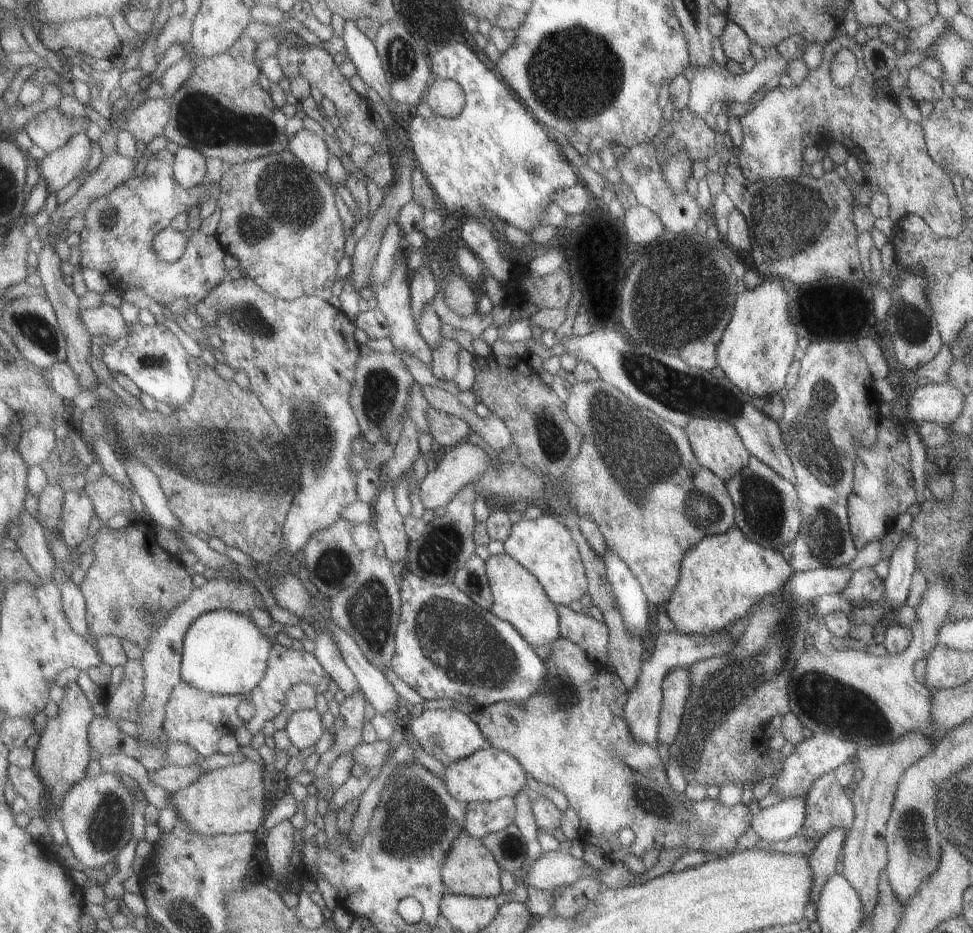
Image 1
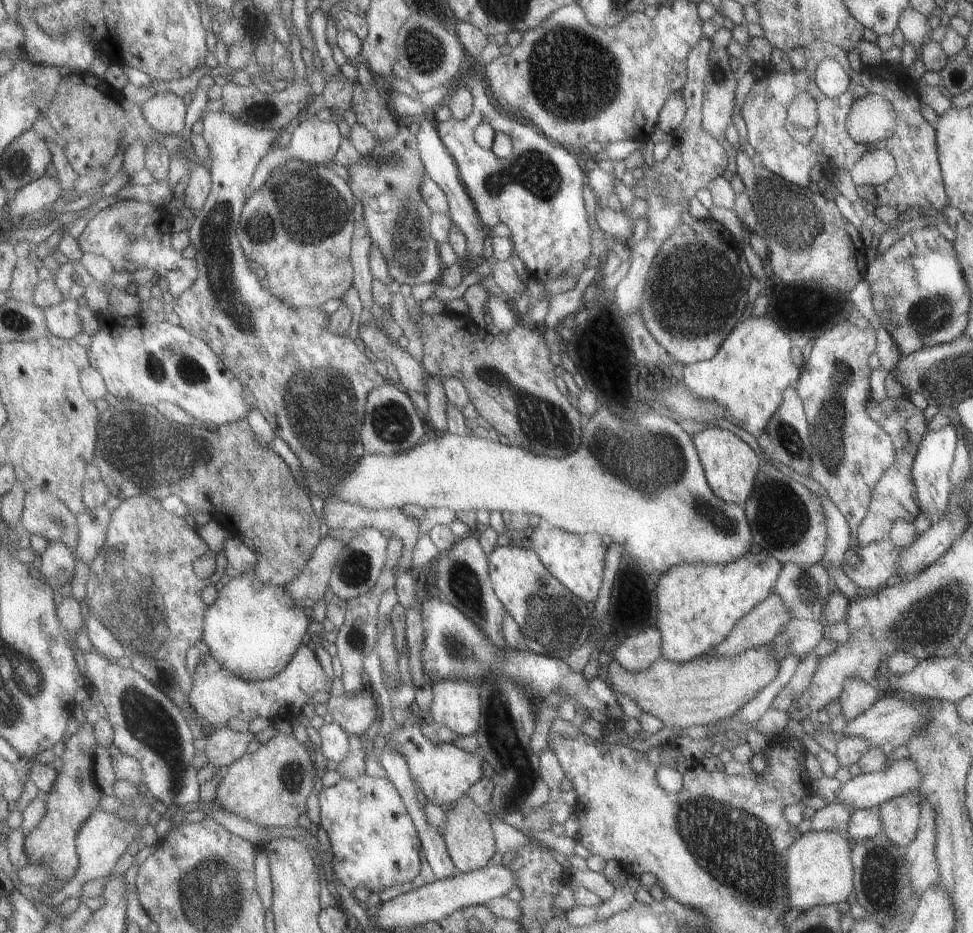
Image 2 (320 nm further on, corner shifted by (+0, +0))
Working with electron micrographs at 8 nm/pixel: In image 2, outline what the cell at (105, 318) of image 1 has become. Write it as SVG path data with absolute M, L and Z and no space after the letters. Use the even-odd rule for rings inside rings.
M65 298L59 304L45 307L44 313L49 335L64 339L73 339L81 332L81 320L77 316L80 298Z

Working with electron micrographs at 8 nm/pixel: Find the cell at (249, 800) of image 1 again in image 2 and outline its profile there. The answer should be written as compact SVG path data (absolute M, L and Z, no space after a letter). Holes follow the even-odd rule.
M277 733L256 751L247 753L223 769L216 798L225 810L261 826L299 826L299 818L310 812L307 800L315 786L317 770L306 746L296 737Z

